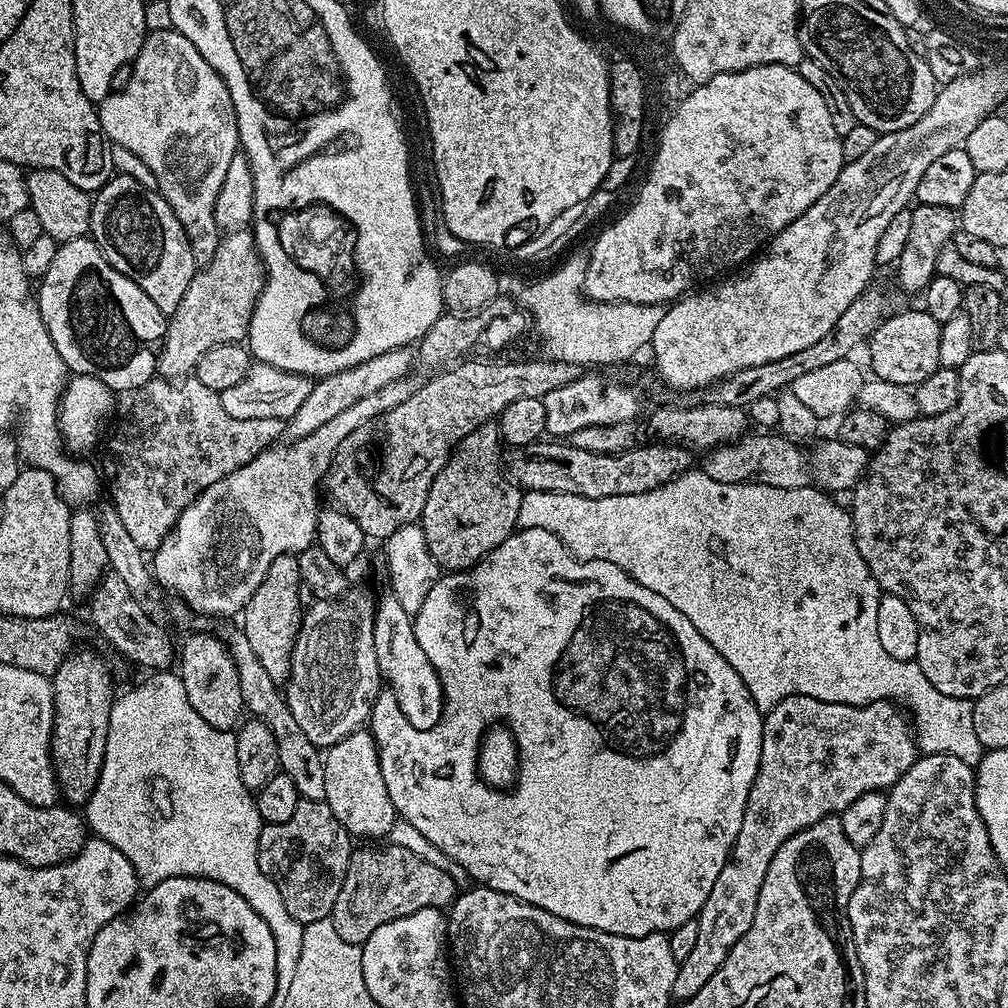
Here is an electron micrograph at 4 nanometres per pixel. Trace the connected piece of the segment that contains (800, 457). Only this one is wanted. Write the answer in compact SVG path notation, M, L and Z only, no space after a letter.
M754 432L740 439L714 448L707 456L704 471L723 484L757 484L777 486L779 489L809 487L812 483L810 464L793 439L776 432Z

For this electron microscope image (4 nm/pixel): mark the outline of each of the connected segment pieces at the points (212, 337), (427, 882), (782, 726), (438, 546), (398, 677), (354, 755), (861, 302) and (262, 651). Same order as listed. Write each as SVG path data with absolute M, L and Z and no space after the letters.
M247 227L221 235L214 258L184 291L178 310L167 321L158 353L158 372L164 378L183 378L195 369L198 358L219 344L238 344L247 337L250 318L264 289L265 271Z
M391 842L381 848L360 848L353 851L346 878L342 878L342 890L338 890L338 902L334 902L331 919L346 942L363 946L366 938L391 920L414 914L423 908L447 909L458 895L458 885L448 874L438 870L426 858L418 858L410 850Z
M788 696L766 713L762 758L758 774L750 786L746 814L742 814L742 830L738 830L738 838L728 855L726 866L722 866L722 874L718 874L718 882L714 882L710 898L706 898L700 915L696 917L698 942L692 953L679 961L672 987L673 1001L694 998L694 994L698 994L698 990L702 990L702 986L706 986L706 982L718 974L722 962L726 962L726 954L734 950L734 942L738 942L738 938L750 930L750 922L754 922L754 910L758 910L758 894L762 890L766 870L774 854L778 854L778 846L814 822L844 812L846 806L854 802L854 798L862 798L862 794L867 792L891 789L901 774L910 770L918 758L914 728L903 711L896 711L900 710L891 700L857 706L827 704L809 696Z
M495 423L478 426L465 440L460 441L460 447L452 453L446 466L442 466L426 494L426 502L422 506L418 523L424 532L424 542L430 558L437 569L445 573L463 572L466 568L473 568L485 554L493 552L506 537L512 535L517 527L516 518L522 492L515 484L505 479L498 467L497 456L501 448L500 429Z
M384 594L381 600L375 601L375 606L374 646L387 691L394 694L410 726L414 726L417 732L428 732L442 720L440 716L442 685L440 676L436 673L436 666L430 662L430 658L426 658L426 654L422 654L422 646L418 646L414 638L412 620L406 614L406 610L398 606L393 596Z
M371 731L351 732L346 738L342 738L327 749L322 759L326 778L324 801L328 803L330 810L334 810L334 818L342 822L348 835L353 838L359 838L359 836L387 837L396 825L398 817L394 802L390 802L386 782L382 778L378 745Z
M866 290L834 322L830 334L826 338L818 338L814 346L806 346L806 350L798 350L798 354L790 354L786 358L778 358L774 362L762 362L762 366L750 366L746 370L738 370L734 374L717 380L707 391L700 390L681 391L679 393L679 403L685 408L695 408L697 404L725 404L735 408L747 409L749 404L758 402L758 398L773 396L779 390L787 389L794 382L794 378L806 374L809 370L819 370L821 366L826 366L829 362L838 362L847 360L853 355L852 351L856 347L863 345L871 337L871 334L877 325L883 319L884 300L880 293Z
M289 554L274 558L262 584L242 611L242 631L246 634L246 642L250 642L250 650L254 650L262 666L266 666L266 674L274 678L287 677L292 667L292 646L296 642L296 632L302 619L302 609L298 602L300 586L300 567L296 556Z

